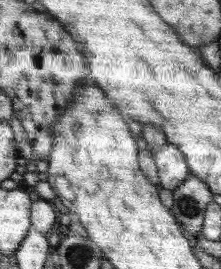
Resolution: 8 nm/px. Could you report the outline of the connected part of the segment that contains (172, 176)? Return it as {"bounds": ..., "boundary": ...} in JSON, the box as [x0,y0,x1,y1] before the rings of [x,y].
{"bounds":[151,144,191,191],"boundary":[[[167,144],[157,152],[151,150],[151,154],[157,162],[157,172],[163,189],[174,191],[191,174],[185,154],[179,152],[176,146]]]}

